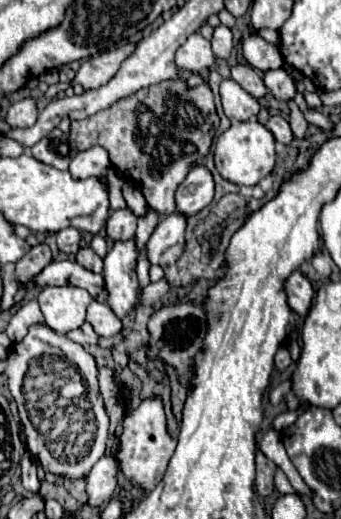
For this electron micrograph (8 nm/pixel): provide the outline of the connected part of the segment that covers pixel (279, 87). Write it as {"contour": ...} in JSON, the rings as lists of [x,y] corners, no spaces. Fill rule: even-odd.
{"contour":[[[276,69],[276,71],[266,71],[264,73],[264,85],[270,89],[270,93],[278,99],[278,101],[290,101],[296,95],[296,87],[292,77],[284,71],[284,69]]]}

